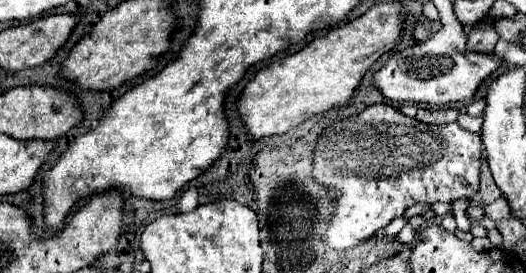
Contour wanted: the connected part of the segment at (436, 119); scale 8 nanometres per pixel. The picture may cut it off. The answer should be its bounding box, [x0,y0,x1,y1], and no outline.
[400,105,458,125]

